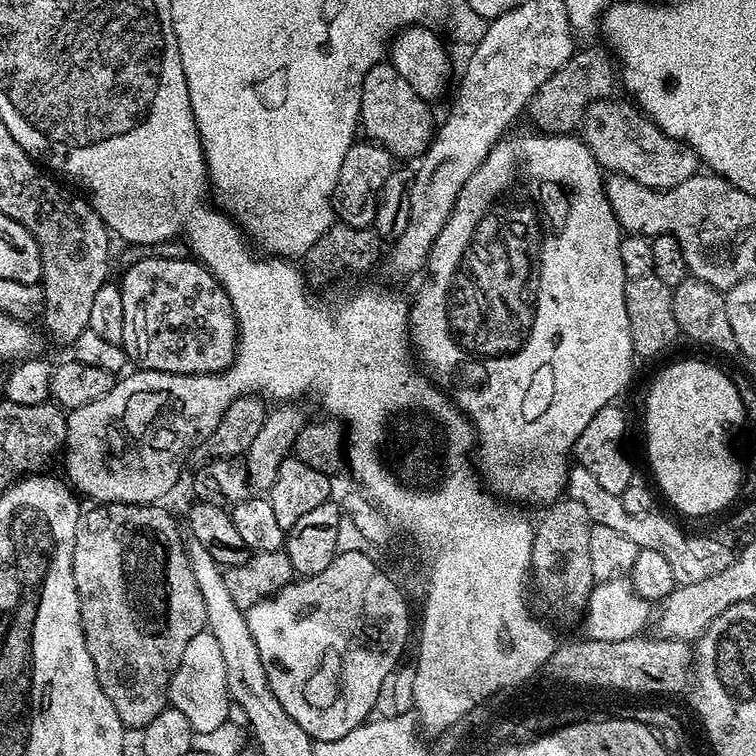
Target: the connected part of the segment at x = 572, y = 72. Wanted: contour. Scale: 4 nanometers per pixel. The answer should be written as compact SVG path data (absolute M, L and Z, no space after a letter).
M588 48L585 52L576 50L569 61L532 96L526 109L526 116L536 124L541 124L548 134L568 134L572 127L581 123L584 113L595 100L607 100L613 95L612 87L617 87L618 76L608 69L609 57L596 48Z

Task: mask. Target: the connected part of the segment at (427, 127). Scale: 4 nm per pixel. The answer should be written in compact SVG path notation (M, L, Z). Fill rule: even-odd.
M381 62L368 71L362 82L359 127L369 141L381 144L397 161L408 162L411 156L424 155L434 139L432 112L428 108L429 101L414 94L410 82L394 70L391 62Z

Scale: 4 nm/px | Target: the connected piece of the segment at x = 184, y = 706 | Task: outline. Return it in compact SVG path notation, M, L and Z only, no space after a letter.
M205 630L194 634L194 638L190 638L190 642L182 654L182 662L172 675L172 682L168 687L168 698L171 707L182 710L182 715L190 721L193 733L218 730L218 726L229 723L230 697L226 686L226 662L222 662L222 650L218 650L218 638L214 638L212 632Z

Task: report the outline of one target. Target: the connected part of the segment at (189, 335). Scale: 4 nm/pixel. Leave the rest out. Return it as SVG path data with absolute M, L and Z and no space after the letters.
M144 256L136 260L118 280L124 314L124 343L129 361L137 360L143 370L166 374L217 375L227 371L236 357L236 315L226 290L199 260L171 260L168 256Z

